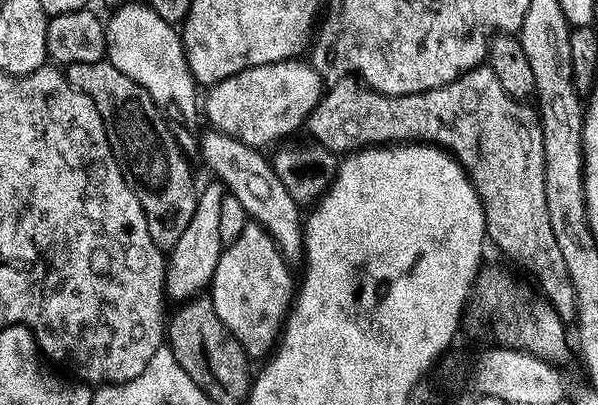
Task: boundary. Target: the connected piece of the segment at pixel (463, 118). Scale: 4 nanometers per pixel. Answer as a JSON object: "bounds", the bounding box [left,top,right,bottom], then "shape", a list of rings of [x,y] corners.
{"bounds":[306,65,576,319],"shape":[[[477,65],[462,73],[454,81],[438,89],[409,95],[383,95],[371,91],[359,78],[335,80],[320,97],[320,104],[310,113],[306,131],[317,144],[335,153],[351,153],[364,147],[395,145],[397,143],[430,143],[443,147],[460,163],[478,193],[484,207],[484,229],[487,238],[500,251],[505,251],[516,263],[521,263],[540,282],[539,294],[551,304],[560,319],[576,318],[576,294],[566,273],[566,261],[558,249],[558,240],[550,226],[550,212],[546,209],[546,181],[544,180],[544,146],[540,117],[527,102],[510,97],[502,89],[498,77],[487,65]]]}

